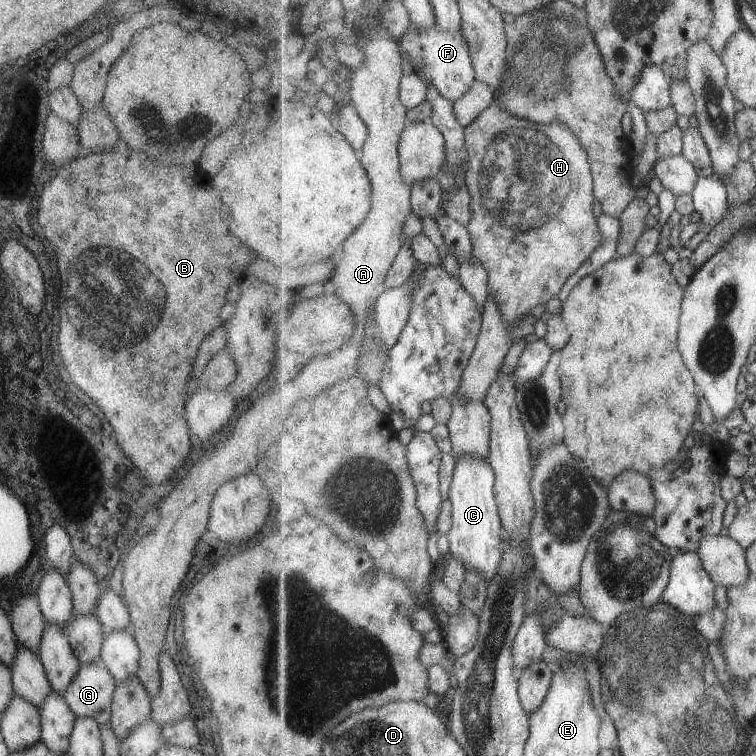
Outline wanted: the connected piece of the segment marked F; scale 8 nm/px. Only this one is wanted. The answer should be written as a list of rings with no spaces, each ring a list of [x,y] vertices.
[[[435,26],[423,34],[409,28],[401,40],[403,51],[410,56],[415,72],[427,77],[441,94],[451,102],[458,101],[476,81],[476,72],[463,30],[459,33],[442,31]]]

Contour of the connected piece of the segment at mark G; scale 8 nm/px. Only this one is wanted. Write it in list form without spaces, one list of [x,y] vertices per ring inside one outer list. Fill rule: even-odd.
[[[101,663],[80,665],[63,697],[76,718],[93,719],[98,726],[110,721],[110,704],[116,682]]]

